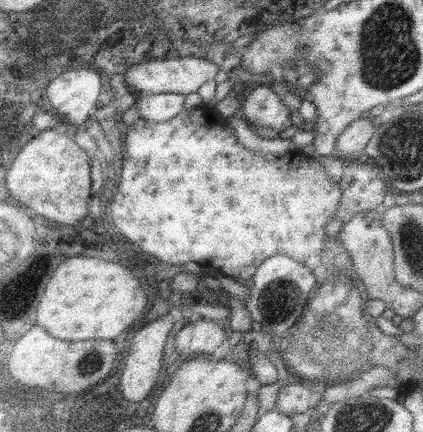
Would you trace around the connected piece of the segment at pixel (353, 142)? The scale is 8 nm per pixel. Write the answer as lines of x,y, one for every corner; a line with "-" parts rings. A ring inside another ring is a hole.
369,117
351,121
335,138
334,154
338,156
347,155
347,153
353,156
361,154
375,128
369,121

